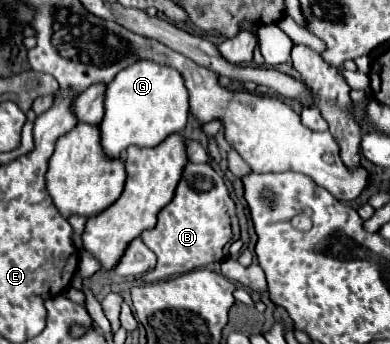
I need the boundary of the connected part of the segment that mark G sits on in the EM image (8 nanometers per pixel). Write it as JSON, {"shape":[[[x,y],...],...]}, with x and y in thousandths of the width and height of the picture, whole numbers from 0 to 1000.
{"shape":[[[356,174],[310,203],[269,262],[269,337],[254,360],[259,430],[279,465],[310,453],[331,424],[392,430],[428,395],[474,372],[485,337],[485,273],[449,198]]]}

